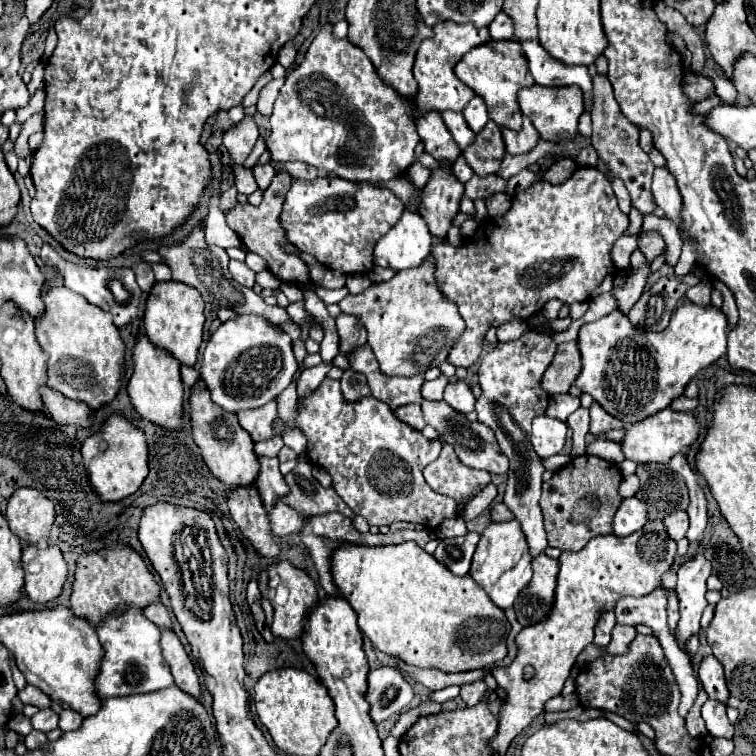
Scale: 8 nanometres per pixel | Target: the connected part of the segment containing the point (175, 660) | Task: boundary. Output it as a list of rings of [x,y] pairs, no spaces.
[[[161,630],[161,648],[163,648],[163,656],[171,668],[171,674],[175,678],[175,686],[181,688],[185,694],[199,700],[201,698],[199,678],[195,674],[191,658],[187,656],[181,640],[177,638],[177,634],[173,630]]]

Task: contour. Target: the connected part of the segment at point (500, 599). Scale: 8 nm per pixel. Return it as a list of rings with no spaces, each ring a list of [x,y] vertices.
[[[517,520],[491,522],[481,534],[469,574],[499,608],[509,608],[532,578],[532,560],[525,534]]]

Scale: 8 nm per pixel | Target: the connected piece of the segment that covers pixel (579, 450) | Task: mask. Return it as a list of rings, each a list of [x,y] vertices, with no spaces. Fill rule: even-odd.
[[[577,408],[567,418],[567,424],[573,430],[573,450],[571,450],[571,456],[583,454],[585,448],[587,448],[587,434],[589,434],[589,410],[587,408]]]

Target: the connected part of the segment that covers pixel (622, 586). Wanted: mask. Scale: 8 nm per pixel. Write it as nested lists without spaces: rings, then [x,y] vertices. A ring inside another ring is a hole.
[[[647,522],[639,532],[629,534],[627,538],[619,538],[615,534],[607,536],[595,536],[589,540],[585,548],[579,552],[563,552],[559,556],[559,576],[557,576],[557,588],[555,588],[555,602],[551,612],[547,614],[545,620],[525,626],[517,634],[517,644],[519,644],[519,654],[517,658],[505,666],[505,668],[493,668],[493,676],[497,684],[507,692],[507,702],[501,706],[501,716],[499,716],[499,732],[495,740],[491,740],[493,752],[505,754],[511,740],[535,718],[543,712],[543,704],[559,696],[563,690],[565,680],[569,678],[569,672],[577,660],[577,656],[593,642],[593,628],[599,620],[601,612],[613,610],[617,600],[623,596],[647,596],[655,588],[661,586],[661,576],[671,568],[675,560],[675,540],[671,540],[665,532],[665,526],[661,522]],[[533,666],[535,676],[531,680],[523,680],[523,668]]]

